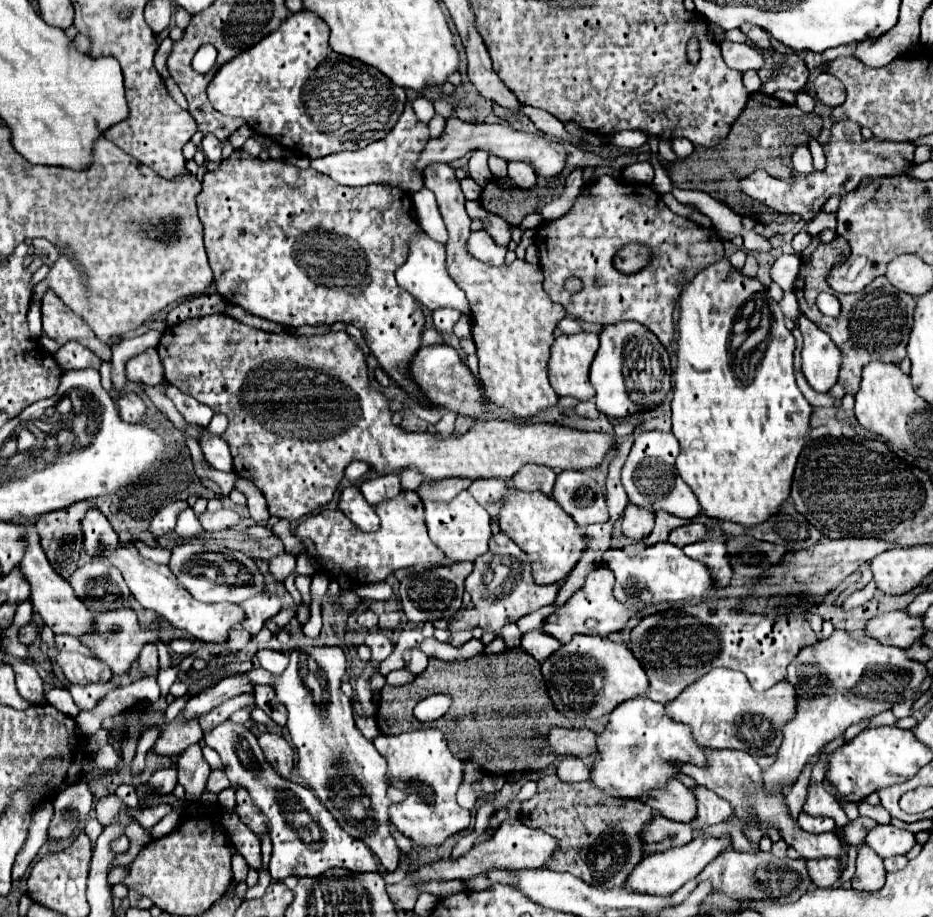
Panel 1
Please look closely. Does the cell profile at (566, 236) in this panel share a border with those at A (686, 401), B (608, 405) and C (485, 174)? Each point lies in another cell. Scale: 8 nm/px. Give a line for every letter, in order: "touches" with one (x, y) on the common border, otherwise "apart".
A: touches (695, 274)
B: touches (626, 320)
C: apart

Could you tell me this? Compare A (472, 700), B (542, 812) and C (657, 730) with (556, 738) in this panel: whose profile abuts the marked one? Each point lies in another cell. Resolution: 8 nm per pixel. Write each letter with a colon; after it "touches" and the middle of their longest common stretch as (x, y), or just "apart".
A: touches (547, 744)
B: apart
C: touches (595, 745)

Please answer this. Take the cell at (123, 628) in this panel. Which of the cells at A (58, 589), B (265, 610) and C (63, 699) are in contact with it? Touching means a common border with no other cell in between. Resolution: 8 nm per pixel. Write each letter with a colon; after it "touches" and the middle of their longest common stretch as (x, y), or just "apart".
A: touches (92, 630)
B: apart
C: apart

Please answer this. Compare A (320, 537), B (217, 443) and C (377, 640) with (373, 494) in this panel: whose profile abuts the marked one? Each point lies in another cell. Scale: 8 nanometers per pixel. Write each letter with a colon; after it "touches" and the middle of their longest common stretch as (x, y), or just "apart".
A: touches (388, 499)
B: apart
C: apart

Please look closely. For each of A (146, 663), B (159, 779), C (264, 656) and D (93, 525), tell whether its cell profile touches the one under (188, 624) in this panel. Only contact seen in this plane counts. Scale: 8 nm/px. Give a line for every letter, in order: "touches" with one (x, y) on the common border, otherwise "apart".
A: apart
B: apart
C: apart
D: touches (105, 544)

